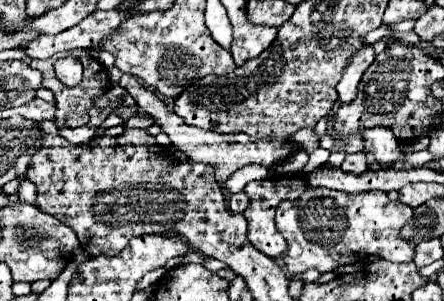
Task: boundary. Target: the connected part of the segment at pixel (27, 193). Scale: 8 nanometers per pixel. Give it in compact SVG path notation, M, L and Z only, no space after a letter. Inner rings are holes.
M19 175L21 179L21 185L17 189L17 197L19 201L25 201L25 203L33 203L33 199L37 199L37 189L33 187L33 183L29 183L29 179L25 175Z

